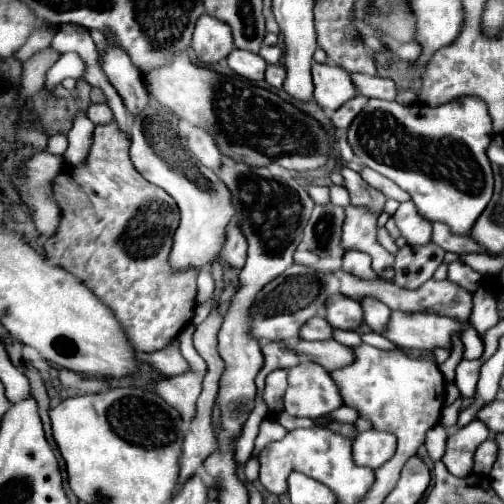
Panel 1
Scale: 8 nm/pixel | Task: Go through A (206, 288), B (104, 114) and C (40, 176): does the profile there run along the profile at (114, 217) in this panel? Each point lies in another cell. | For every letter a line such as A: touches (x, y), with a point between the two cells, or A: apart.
A: touches (196, 286)
B: touches (104, 124)
C: touches (56, 205)

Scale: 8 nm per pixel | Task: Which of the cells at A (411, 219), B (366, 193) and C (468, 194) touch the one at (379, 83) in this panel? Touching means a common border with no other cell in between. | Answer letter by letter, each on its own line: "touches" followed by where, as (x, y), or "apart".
A: apart
B: apart
C: touches (381, 99)

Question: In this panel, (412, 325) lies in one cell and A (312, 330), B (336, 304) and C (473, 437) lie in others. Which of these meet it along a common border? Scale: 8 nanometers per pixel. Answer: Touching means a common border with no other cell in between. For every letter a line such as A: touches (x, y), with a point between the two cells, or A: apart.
A: apart
B: apart
C: apart

